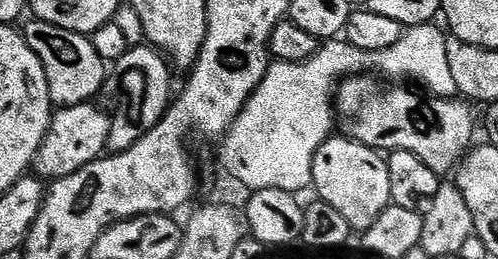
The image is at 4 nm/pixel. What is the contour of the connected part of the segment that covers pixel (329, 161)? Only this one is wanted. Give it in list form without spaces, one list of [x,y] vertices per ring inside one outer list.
[[[342,134],[332,135],[317,150],[311,167],[311,182],[313,192],[316,192],[314,195],[329,206],[333,206],[333,210],[338,210],[345,218],[345,222],[349,222],[352,233],[355,234],[366,232],[369,226],[373,226],[373,222],[377,222],[377,218],[381,218],[383,211],[392,205],[387,156],[377,148],[370,148]]]

